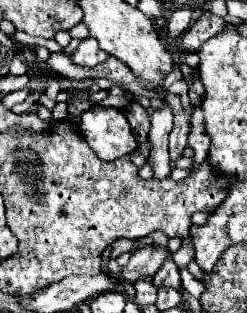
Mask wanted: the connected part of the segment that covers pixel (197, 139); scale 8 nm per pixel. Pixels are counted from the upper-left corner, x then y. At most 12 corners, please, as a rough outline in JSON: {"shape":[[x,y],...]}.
{"shape":[[195,108],[189,146],[195,150],[195,166],[207,158],[211,138],[205,132],[203,110]]}

